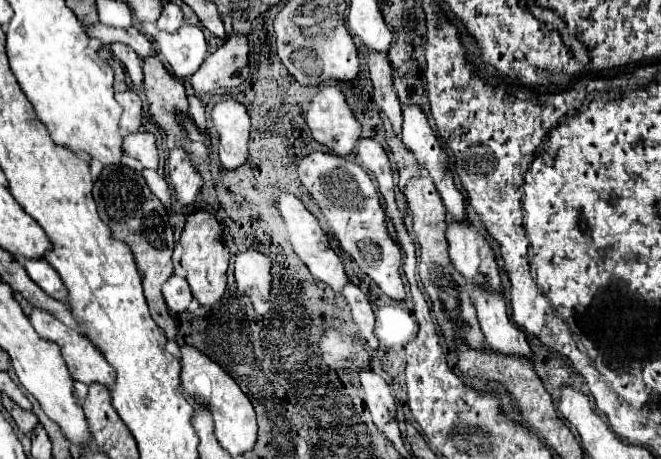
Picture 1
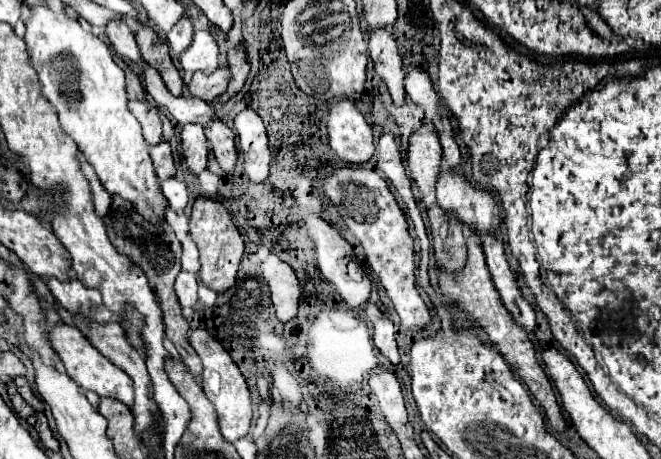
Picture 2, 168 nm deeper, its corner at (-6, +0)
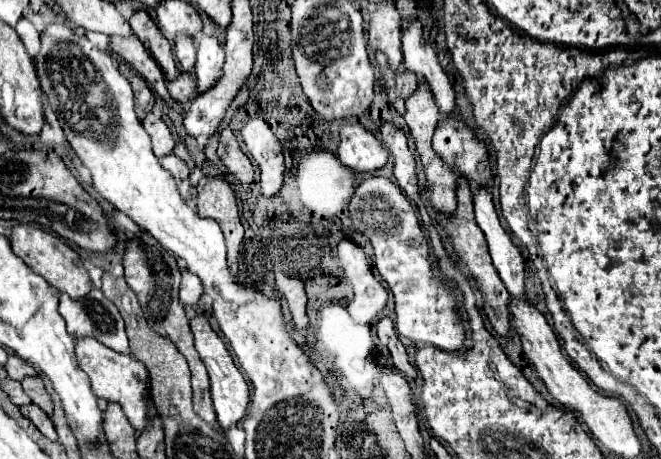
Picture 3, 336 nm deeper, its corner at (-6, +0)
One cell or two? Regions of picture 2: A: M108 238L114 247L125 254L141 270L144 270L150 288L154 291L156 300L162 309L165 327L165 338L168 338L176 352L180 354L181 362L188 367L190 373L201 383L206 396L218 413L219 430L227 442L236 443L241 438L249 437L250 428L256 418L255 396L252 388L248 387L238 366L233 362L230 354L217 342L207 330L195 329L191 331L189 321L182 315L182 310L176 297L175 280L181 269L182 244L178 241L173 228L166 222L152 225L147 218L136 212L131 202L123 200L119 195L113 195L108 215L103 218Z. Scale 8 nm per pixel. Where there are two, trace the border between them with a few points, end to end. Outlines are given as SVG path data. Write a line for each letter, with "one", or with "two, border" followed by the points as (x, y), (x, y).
A: two, border (191, 331), (188, 335), (188, 340), (191, 348), (200, 359), (200, 381)

